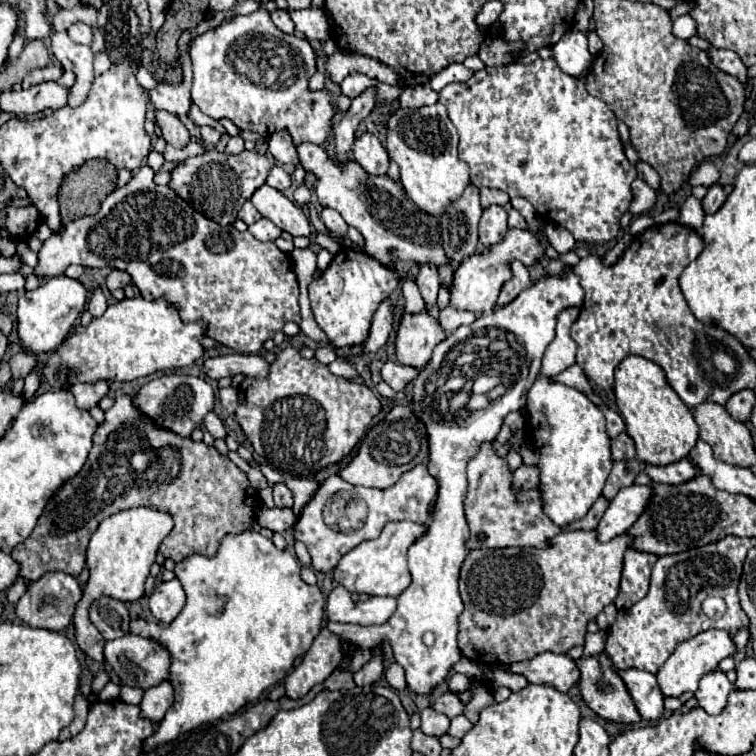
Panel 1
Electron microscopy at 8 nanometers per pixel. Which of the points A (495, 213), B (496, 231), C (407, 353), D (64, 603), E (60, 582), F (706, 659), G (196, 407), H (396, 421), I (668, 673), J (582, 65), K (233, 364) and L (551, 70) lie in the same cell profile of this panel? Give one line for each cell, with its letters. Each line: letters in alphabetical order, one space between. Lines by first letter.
A B
C
D E
F I
G
H
J
K
L

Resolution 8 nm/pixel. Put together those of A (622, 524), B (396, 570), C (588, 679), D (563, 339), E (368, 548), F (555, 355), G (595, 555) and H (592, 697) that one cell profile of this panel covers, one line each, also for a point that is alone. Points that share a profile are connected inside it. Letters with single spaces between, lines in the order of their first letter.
A
B E
C H
D F
G

